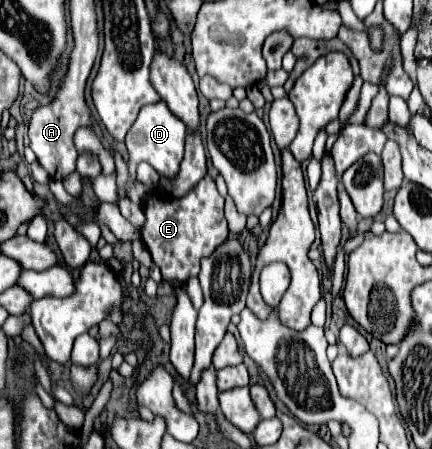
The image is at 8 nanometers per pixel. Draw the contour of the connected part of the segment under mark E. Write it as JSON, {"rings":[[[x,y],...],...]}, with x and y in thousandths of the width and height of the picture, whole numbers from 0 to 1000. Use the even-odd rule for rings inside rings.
{"rings":[[[470,392],[419,441],[368,441],[354,432],[336,459],[336,499],[326,530],[354,584],[373,597],[382,628],[433,628],[461,610],[465,575],[484,570],[530,526],[525,490],[516,481],[516,437],[502,428],[488,392]]]}

